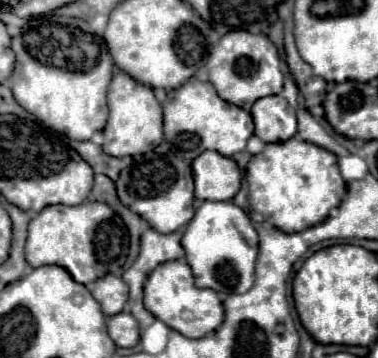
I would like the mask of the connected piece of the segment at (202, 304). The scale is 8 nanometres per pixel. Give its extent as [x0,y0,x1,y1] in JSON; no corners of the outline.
[145,260,223,338]

